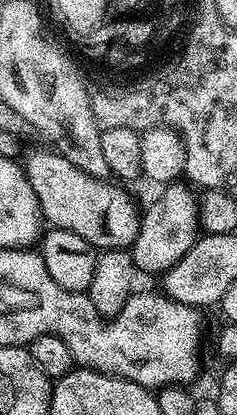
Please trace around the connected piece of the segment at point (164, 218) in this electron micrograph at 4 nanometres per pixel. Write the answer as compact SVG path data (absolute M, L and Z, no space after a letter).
M175 182L163 187L159 191L162 193L159 194L158 201L147 212L145 210L141 213L138 222L138 233L132 247L129 249L129 254L134 259L134 267L139 273L155 272L155 274L161 274L167 272L169 268L176 266L176 262L180 262L180 258L184 258L184 254L188 254L188 250L194 245L194 241L198 239L200 235L198 227L198 203L195 193L192 194L189 190L191 191L182 182Z

